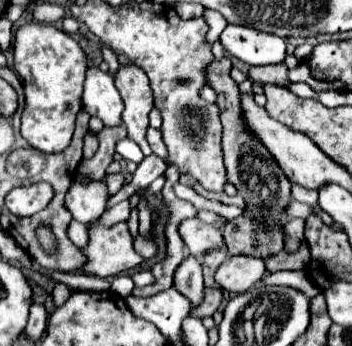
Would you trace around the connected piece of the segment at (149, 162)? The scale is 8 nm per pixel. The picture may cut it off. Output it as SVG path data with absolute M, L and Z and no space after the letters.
M152 154L145 157L133 173L131 184L127 184L119 194L111 196L111 200L107 202L107 206L113 206L113 204L117 204L121 200L127 200L137 190L145 189L159 176L163 175L166 169L167 165L165 161L157 155Z

